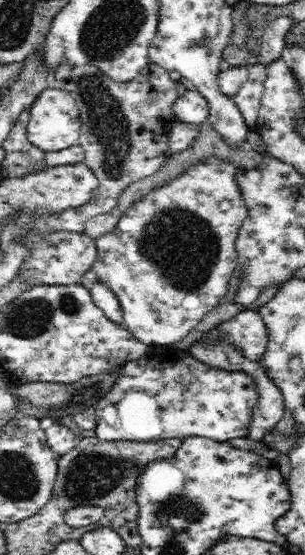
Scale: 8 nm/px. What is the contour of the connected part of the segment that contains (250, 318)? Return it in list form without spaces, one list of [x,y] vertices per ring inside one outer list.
[[[245,310],[205,333],[208,339],[224,339],[249,361],[259,362],[268,344],[266,323],[255,310]]]

